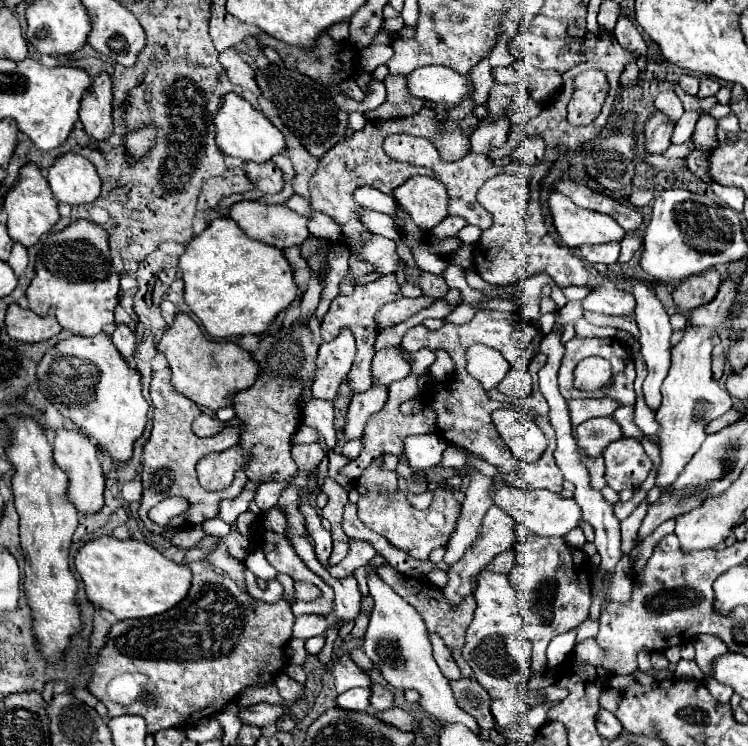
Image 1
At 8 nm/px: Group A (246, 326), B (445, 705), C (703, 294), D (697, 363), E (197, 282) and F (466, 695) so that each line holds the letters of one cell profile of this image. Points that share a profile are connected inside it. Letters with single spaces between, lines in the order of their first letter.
A E
B
C
D
F

